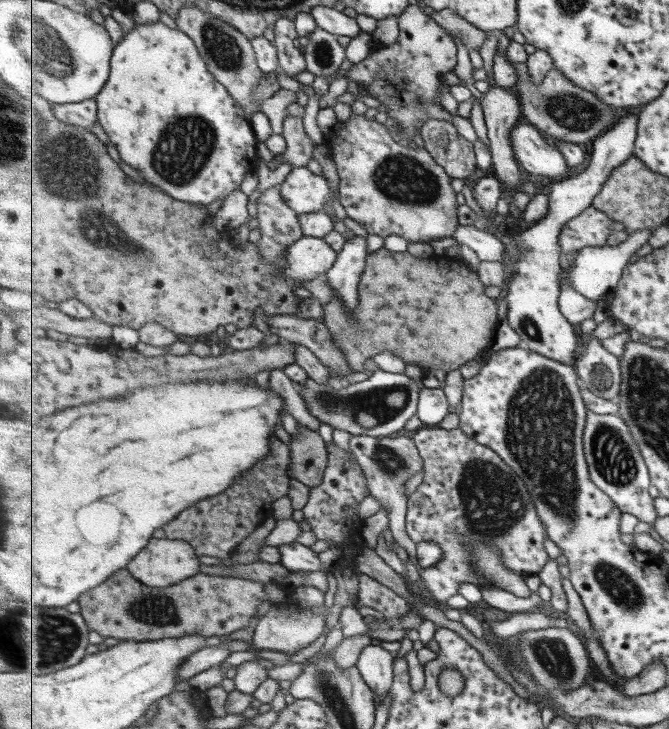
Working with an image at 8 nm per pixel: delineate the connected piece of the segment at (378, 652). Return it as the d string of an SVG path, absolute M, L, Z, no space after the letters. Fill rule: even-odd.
M369 645L361 653L356 665L372 687L374 696L390 694L394 680L394 658L391 652L380 645Z

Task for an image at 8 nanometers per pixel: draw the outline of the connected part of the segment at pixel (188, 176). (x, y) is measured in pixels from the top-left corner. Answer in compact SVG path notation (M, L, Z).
M160 21L135 24L116 46L110 79L95 99L98 122L111 136L113 144L117 144L121 158L147 182L177 200L202 205L215 200L224 202L229 194L240 188L245 174L257 160L256 131L246 111L224 83L213 76L196 43L179 28L169 28Z

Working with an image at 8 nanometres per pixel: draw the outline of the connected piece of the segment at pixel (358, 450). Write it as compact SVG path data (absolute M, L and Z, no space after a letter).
M353 435L351 445L360 468L364 470L364 476L368 480L368 490L371 497L378 500L382 509L387 511L389 530L399 546L406 548L412 562L420 568L418 561L418 548L416 542L409 538L406 530L406 517L408 516L409 497L407 497L407 484L413 476L417 476L424 470L424 461L420 456L414 439L401 435L394 438L382 439L380 437Z

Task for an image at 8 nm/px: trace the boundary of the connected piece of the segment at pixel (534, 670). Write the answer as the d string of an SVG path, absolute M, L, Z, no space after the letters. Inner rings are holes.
M551 627L543 630L527 630L518 636L523 663L543 688L547 690L559 688L571 692L587 684L591 671L590 654L577 634L566 628Z

